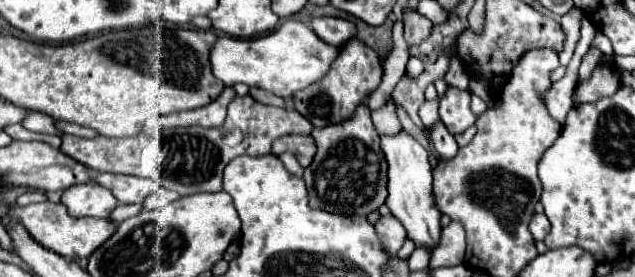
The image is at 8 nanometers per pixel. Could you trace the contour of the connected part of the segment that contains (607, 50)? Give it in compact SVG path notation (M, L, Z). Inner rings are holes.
M597 31L597 35L595 35L595 39L593 39L593 45L597 47L597 49L601 49L603 51L603 55L609 55L609 57L615 57L615 51L613 51L613 47L611 47L611 43L609 43L609 39L601 33L601 31Z

